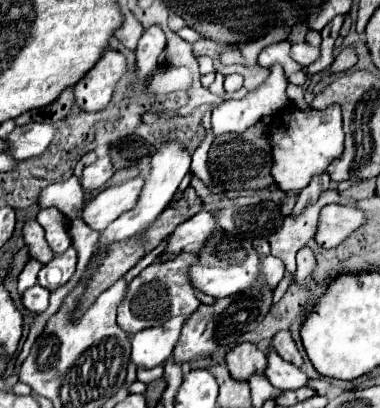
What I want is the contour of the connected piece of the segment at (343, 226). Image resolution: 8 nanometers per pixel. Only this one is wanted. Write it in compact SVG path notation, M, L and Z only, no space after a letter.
M326 205L320 211L314 239L318 245L330 249L342 243L362 223L364 223L364 213L360 209L344 207L344 205Z

